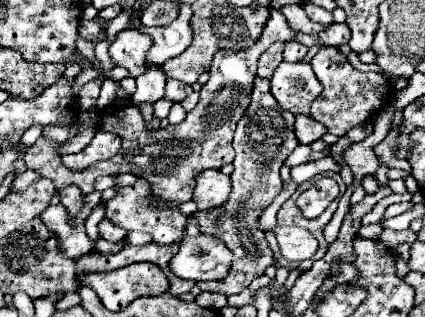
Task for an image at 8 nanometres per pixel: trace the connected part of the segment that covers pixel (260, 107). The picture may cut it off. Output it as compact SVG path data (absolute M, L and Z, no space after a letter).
M255 78L253 100L245 110L243 118L237 122L237 130L233 138L233 148L237 156L233 160L235 170L231 174L233 190L229 194L229 200L219 208L195 212L201 232L221 238L227 244L227 248L233 252L233 266L227 278L223 278L221 282L199 282L201 290L221 292L227 296L239 294L243 288L251 284L255 276L261 276L265 268L273 262L273 252L269 248L265 234L257 228L257 218L263 212L263 208L267 208L283 188L279 178L279 168L283 166L283 160L299 144L295 136L293 120L295 120L293 112L281 110L281 106L277 106L277 100L269 92L269 80Z

